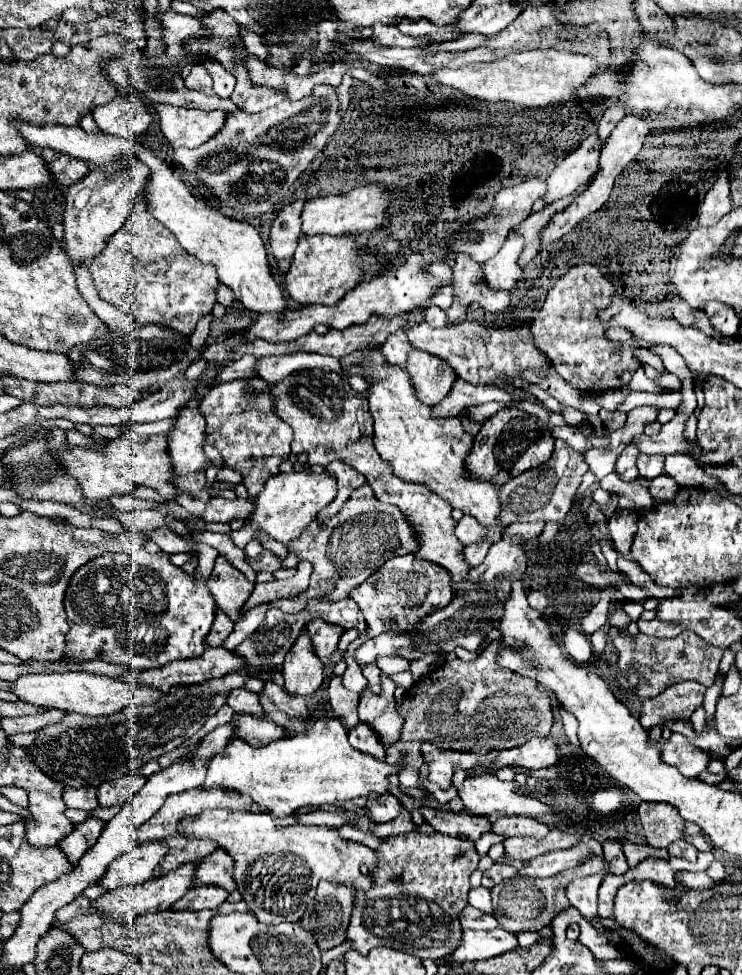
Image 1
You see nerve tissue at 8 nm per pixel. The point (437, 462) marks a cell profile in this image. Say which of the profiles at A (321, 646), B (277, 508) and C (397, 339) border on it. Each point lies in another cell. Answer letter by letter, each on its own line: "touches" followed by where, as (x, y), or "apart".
A: apart
B: apart
C: touches (396, 365)

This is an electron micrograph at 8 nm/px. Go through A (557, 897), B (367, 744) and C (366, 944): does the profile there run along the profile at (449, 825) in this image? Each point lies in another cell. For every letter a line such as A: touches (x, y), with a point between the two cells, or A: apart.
A: apart
B: apart
C: touches (454, 836)

